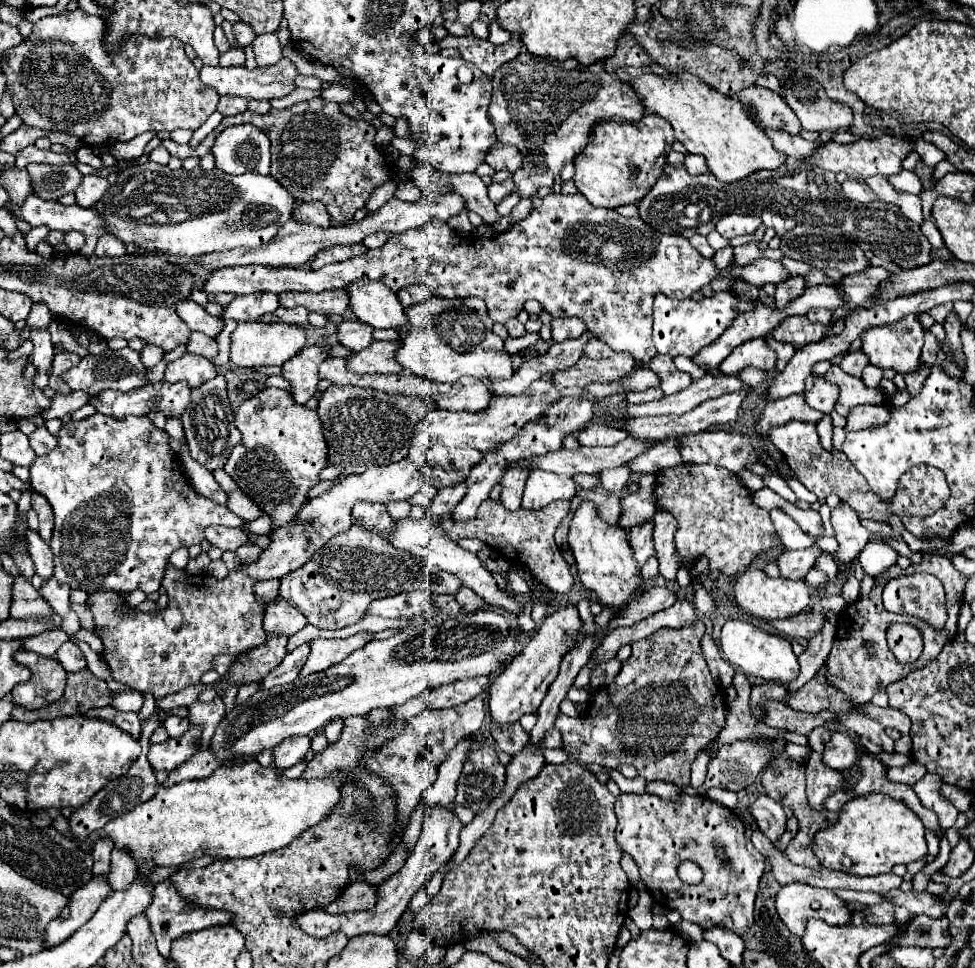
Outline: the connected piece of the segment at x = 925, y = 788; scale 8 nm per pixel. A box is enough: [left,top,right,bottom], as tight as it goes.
[913,775,957,831]

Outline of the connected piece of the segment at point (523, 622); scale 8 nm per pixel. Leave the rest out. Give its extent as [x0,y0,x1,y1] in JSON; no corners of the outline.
[519,599,537,635]

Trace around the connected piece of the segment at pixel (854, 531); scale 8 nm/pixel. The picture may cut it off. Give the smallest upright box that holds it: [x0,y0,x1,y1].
[831,503,869,577]

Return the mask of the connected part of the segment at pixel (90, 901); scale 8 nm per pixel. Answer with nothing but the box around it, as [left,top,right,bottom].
[43,877,111,949]

